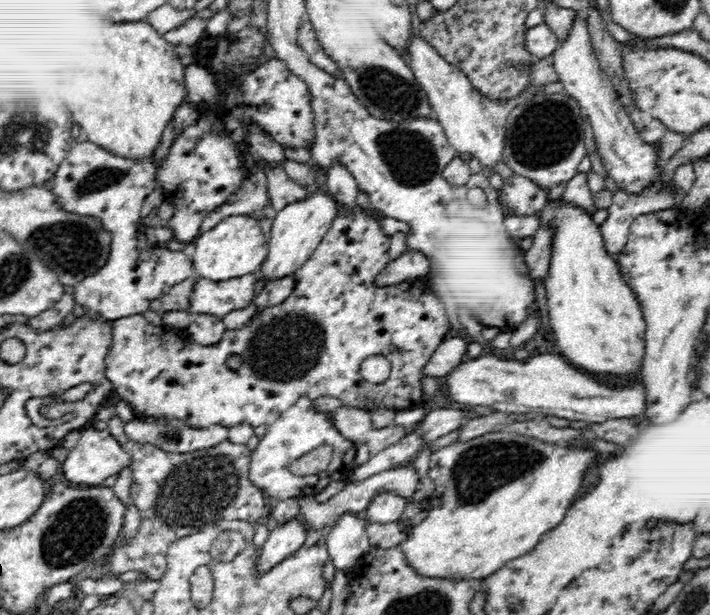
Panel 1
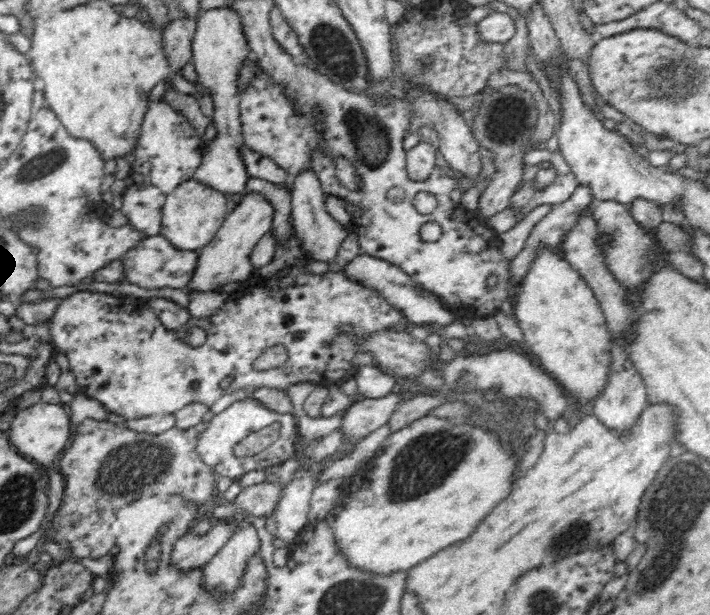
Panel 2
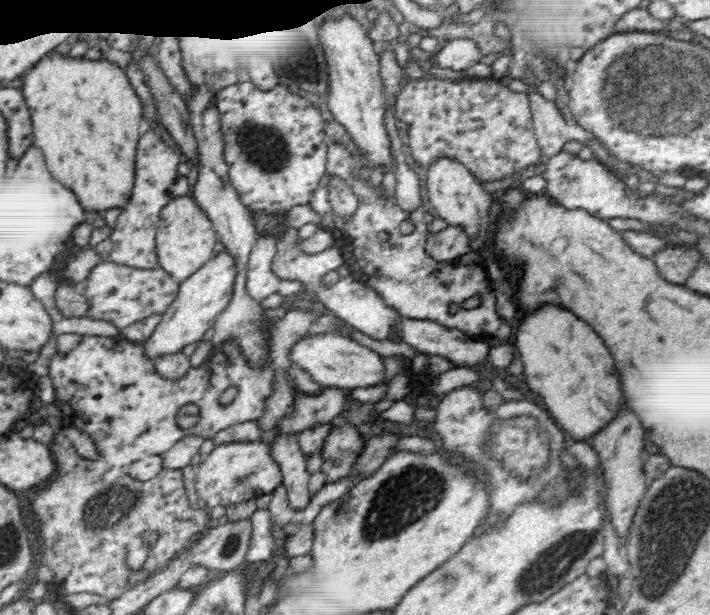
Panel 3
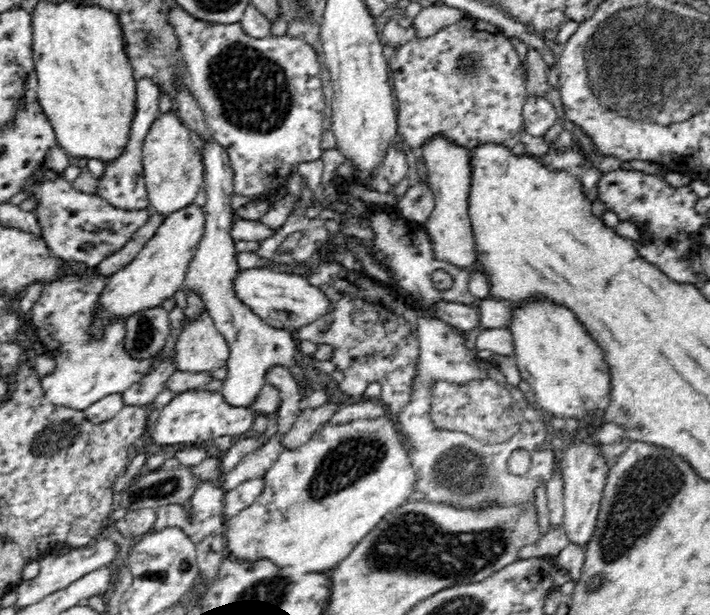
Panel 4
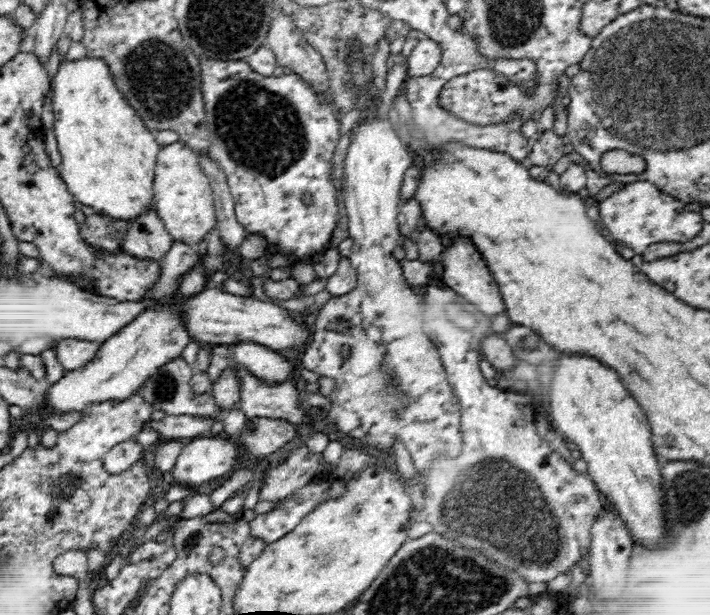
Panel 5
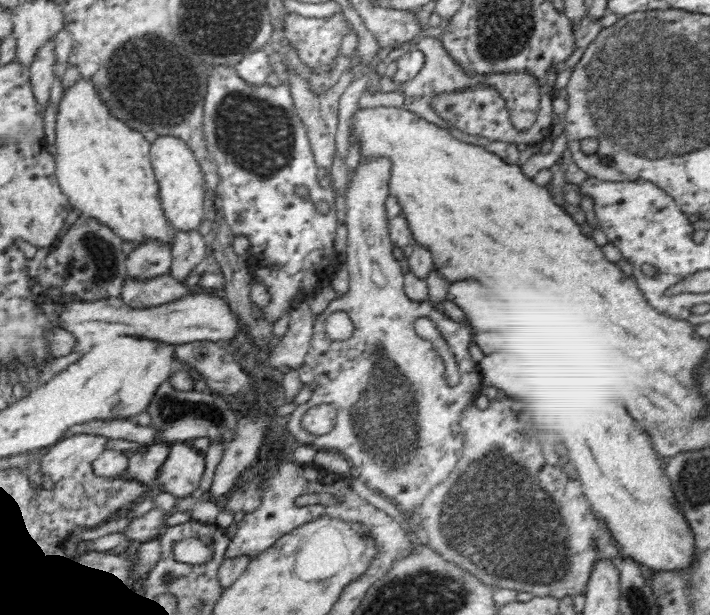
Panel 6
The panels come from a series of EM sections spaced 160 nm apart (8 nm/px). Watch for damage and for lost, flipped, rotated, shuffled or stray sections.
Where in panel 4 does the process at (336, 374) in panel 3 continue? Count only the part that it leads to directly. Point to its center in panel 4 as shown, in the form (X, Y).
(286, 301)

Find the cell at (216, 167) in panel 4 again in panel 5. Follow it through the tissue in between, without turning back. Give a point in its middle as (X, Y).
(267, 365)

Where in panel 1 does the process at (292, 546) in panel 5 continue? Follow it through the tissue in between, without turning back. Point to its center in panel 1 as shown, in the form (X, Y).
(494, 497)

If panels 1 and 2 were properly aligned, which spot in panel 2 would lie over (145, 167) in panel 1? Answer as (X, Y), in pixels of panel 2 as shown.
(113, 136)

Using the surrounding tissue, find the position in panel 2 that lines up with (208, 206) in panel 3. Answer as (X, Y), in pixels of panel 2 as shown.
(217, 177)

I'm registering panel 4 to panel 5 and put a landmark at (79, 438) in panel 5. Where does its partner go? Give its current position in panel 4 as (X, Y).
(51, 398)

